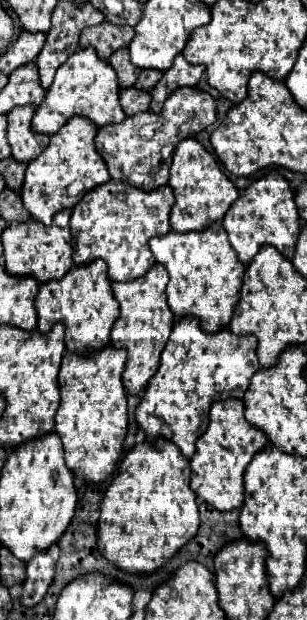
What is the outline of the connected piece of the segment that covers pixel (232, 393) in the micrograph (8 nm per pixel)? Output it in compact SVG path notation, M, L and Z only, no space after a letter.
M194 316L180 318L160 356L158 372L150 378L136 410L136 420L140 428L146 430L146 440L162 436L190 458L196 450L196 440L208 426L210 406L218 400L242 398L250 384L250 376L258 368L256 338L252 334L236 336L228 328L204 332Z

